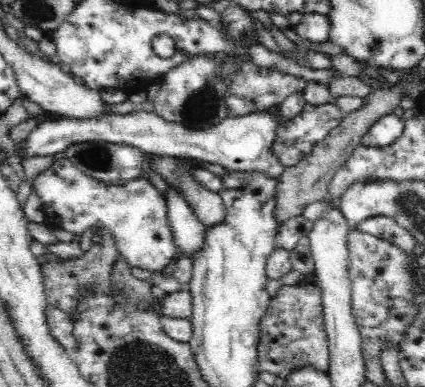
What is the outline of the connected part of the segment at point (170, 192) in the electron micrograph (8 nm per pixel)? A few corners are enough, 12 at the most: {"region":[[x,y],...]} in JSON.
{"region":[[167,187],[164,199],[172,241],[193,259],[206,226],[183,195]]}

